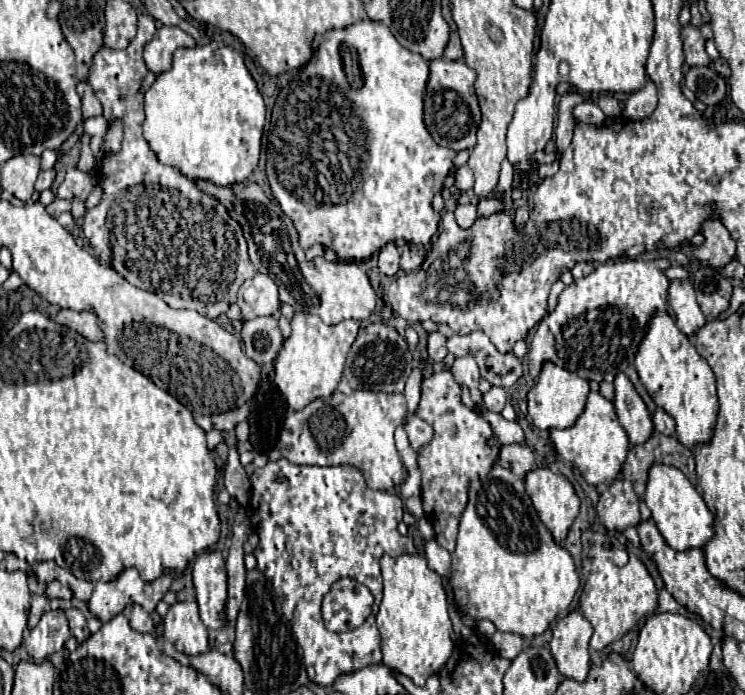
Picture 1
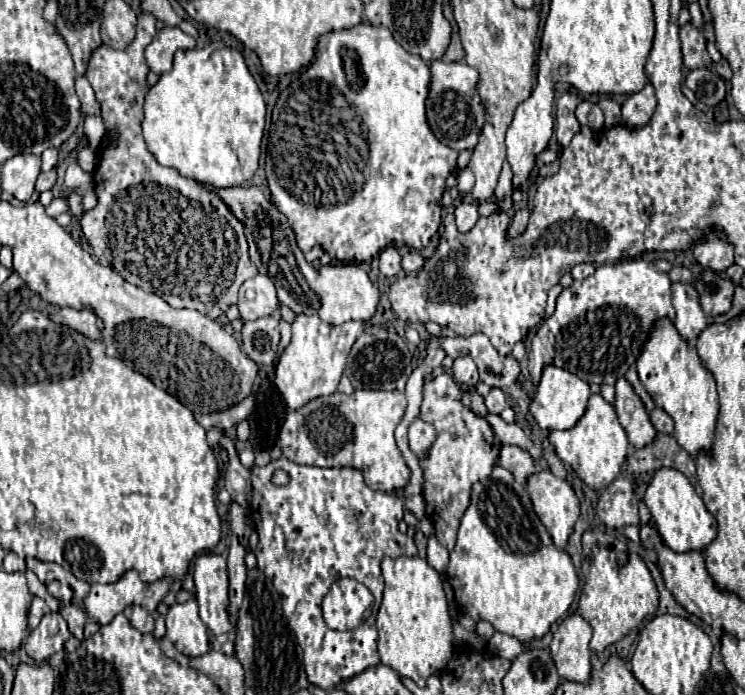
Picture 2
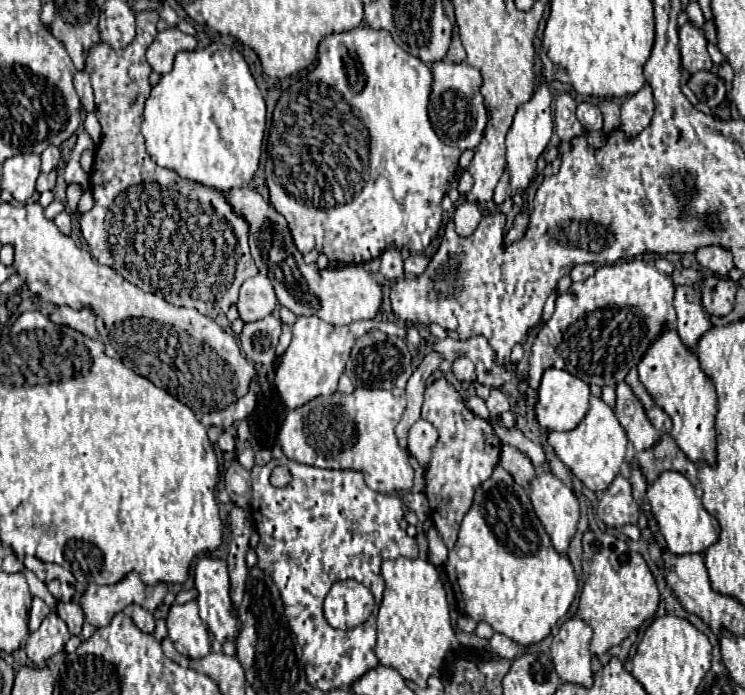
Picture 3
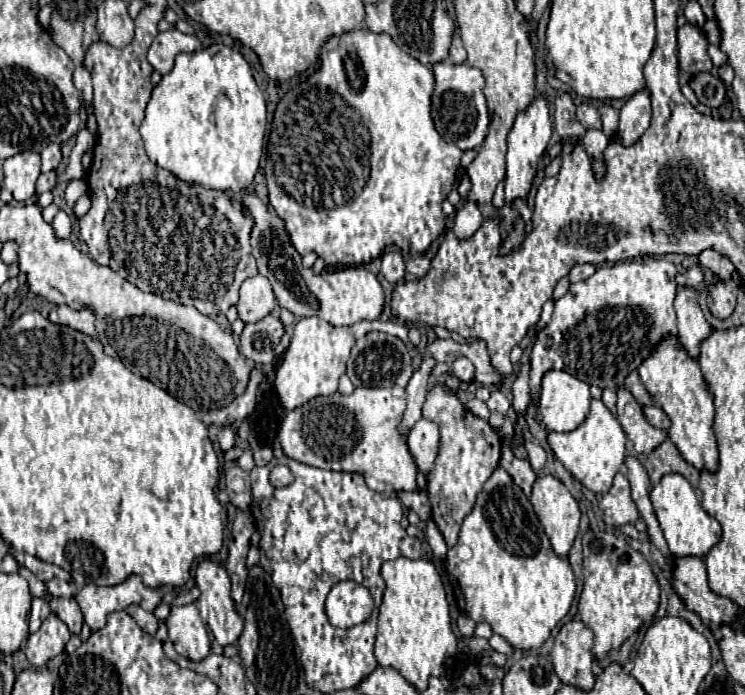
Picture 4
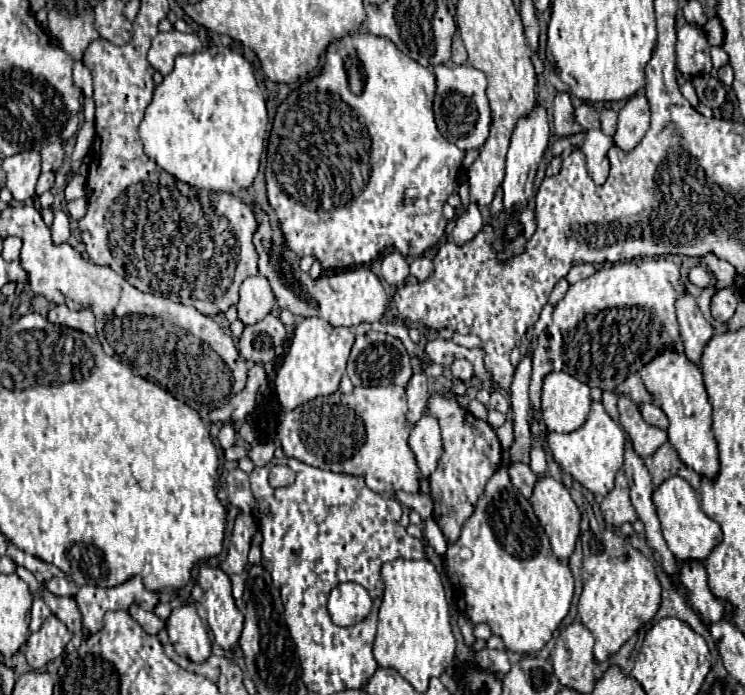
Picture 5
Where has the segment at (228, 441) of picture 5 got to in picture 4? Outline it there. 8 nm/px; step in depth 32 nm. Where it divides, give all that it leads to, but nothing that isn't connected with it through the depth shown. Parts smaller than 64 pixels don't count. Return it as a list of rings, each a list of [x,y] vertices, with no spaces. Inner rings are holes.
[[[226,426],[226,428],[222,428],[220,430],[217,441],[220,445],[220,448],[223,451],[227,451],[235,446],[235,433],[230,430],[230,432],[224,432],[224,430],[230,430],[230,426]]]

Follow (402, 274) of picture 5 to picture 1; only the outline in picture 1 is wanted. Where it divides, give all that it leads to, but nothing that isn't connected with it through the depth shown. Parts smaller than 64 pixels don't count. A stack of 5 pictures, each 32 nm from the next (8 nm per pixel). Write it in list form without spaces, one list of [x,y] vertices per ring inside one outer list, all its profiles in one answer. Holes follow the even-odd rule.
[[[388,244],[388,246],[384,246],[380,250],[378,268],[386,276],[396,276],[398,274],[398,270],[400,270],[400,254],[398,254],[398,250],[396,250],[394,244]]]

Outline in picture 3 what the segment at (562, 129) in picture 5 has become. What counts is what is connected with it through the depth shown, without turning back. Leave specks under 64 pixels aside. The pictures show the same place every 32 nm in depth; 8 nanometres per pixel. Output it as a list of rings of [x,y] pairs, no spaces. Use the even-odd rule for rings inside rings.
[[[563,93],[556,98],[554,110],[554,128],[562,142],[570,142],[576,136],[584,136],[584,126],[576,118],[576,100],[570,93]]]

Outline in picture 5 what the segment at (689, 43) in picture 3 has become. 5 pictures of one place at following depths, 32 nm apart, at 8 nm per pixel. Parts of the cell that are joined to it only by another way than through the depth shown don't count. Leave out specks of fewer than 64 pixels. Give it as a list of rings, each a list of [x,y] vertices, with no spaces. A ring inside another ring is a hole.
[[[684,24],[678,30],[676,42],[676,68],[684,76],[698,76],[708,74],[712,70],[710,62],[710,44],[702,28]]]

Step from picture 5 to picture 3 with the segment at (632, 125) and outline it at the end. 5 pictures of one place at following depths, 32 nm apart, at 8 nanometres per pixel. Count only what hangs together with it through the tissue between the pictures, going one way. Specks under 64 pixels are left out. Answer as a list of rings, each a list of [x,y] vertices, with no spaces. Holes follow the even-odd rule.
[[[644,86],[640,92],[630,96],[622,104],[622,116],[620,116],[620,130],[624,132],[626,138],[638,136],[644,128],[648,128],[650,118],[654,112],[652,104],[652,90]]]

